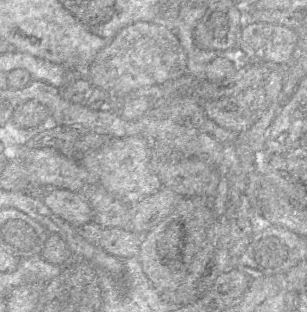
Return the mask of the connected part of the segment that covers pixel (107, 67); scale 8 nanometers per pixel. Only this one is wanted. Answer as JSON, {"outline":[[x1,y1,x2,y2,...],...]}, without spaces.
{"outline":[[137,22,123,28,105,48,100,50,87,69,93,86,106,91,113,100,122,100,129,93,143,87,159,86,187,73,188,56,175,33,164,23]]}

